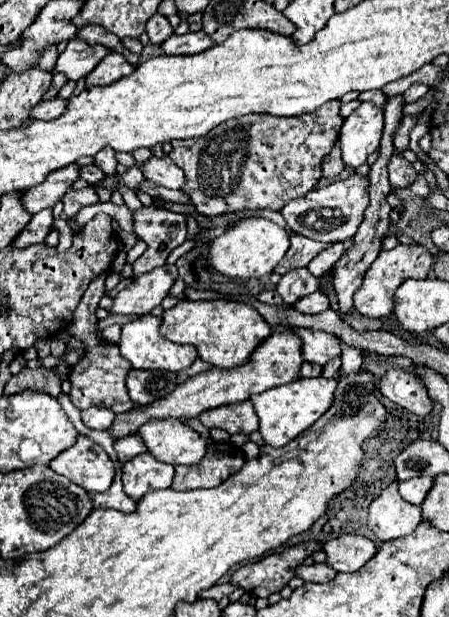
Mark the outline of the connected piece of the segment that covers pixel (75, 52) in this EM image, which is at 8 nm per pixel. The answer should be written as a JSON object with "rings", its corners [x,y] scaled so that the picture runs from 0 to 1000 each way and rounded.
{"rings":[[[154,65],[149,78],[131,88],[122,113],[171,133],[176,126],[189,126],[243,84],[247,81],[225,71],[198,75],[189,65]]]}

